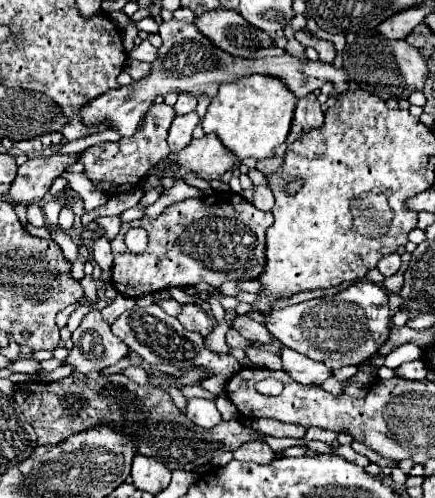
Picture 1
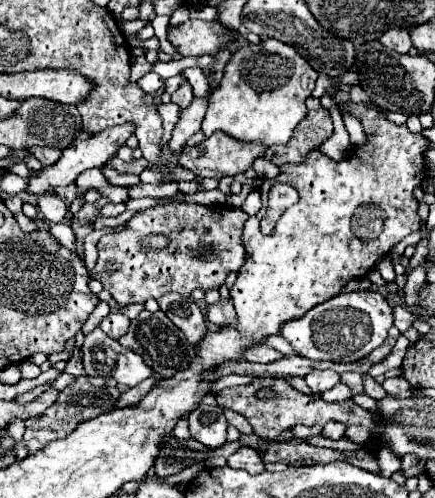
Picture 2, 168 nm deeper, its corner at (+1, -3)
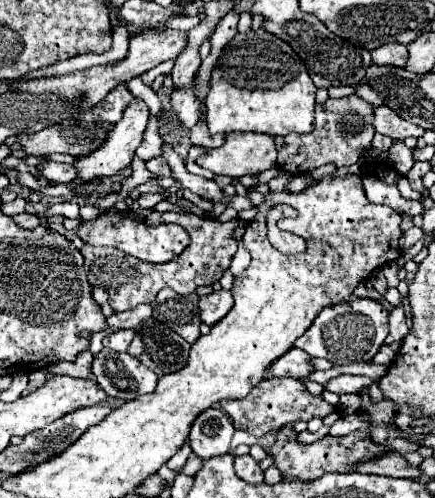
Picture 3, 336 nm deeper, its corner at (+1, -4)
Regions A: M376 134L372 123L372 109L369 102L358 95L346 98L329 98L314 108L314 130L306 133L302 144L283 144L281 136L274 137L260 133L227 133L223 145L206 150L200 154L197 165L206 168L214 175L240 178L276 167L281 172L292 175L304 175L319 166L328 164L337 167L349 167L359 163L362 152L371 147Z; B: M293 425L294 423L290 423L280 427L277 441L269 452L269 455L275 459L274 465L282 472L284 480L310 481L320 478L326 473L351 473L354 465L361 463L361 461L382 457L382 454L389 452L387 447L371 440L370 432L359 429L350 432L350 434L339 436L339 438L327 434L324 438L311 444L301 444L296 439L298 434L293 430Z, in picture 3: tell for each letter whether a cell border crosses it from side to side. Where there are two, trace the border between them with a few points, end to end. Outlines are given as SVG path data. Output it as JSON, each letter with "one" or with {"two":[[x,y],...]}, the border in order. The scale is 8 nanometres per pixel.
{"A":{"two":[[274,137],[276,152],[276,166]]},"B":"one"}

